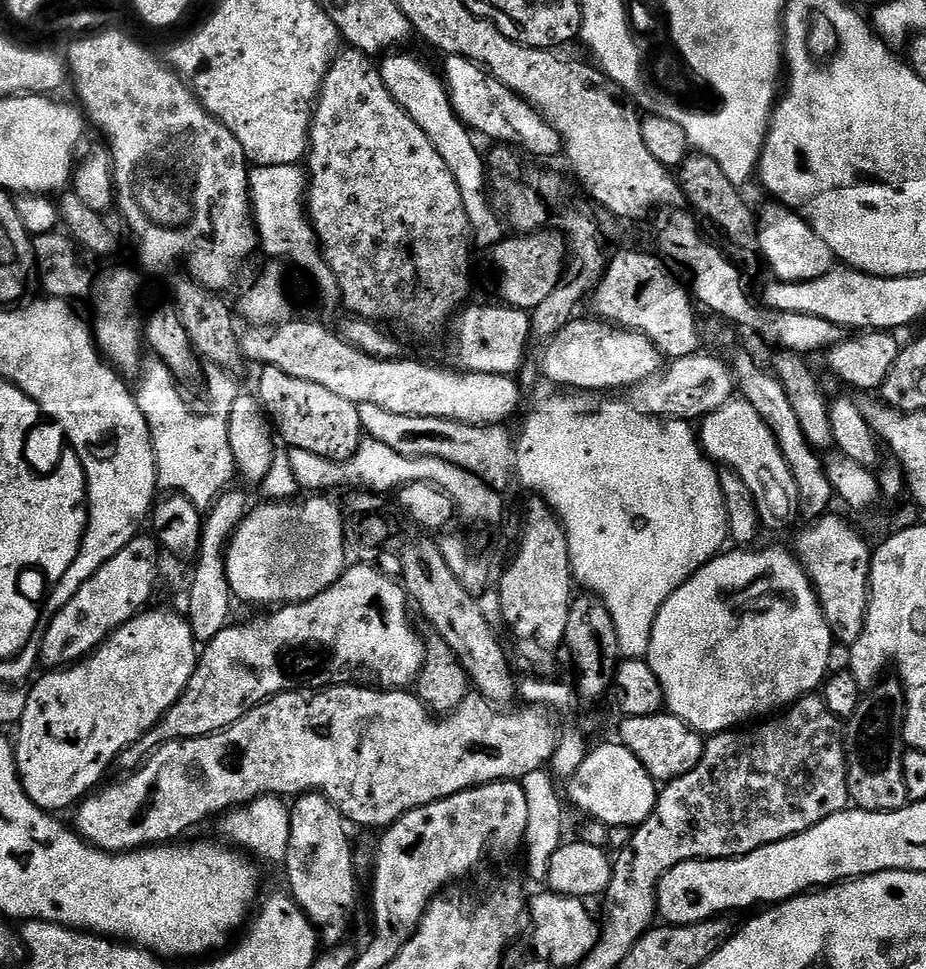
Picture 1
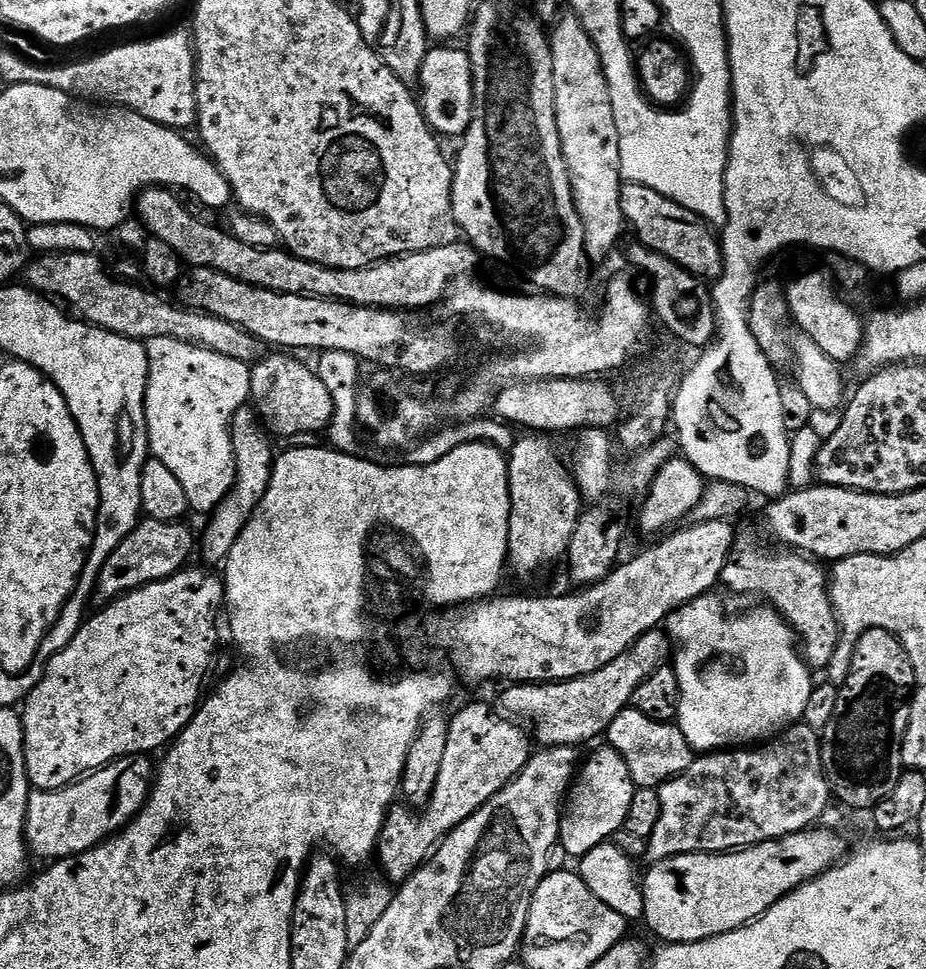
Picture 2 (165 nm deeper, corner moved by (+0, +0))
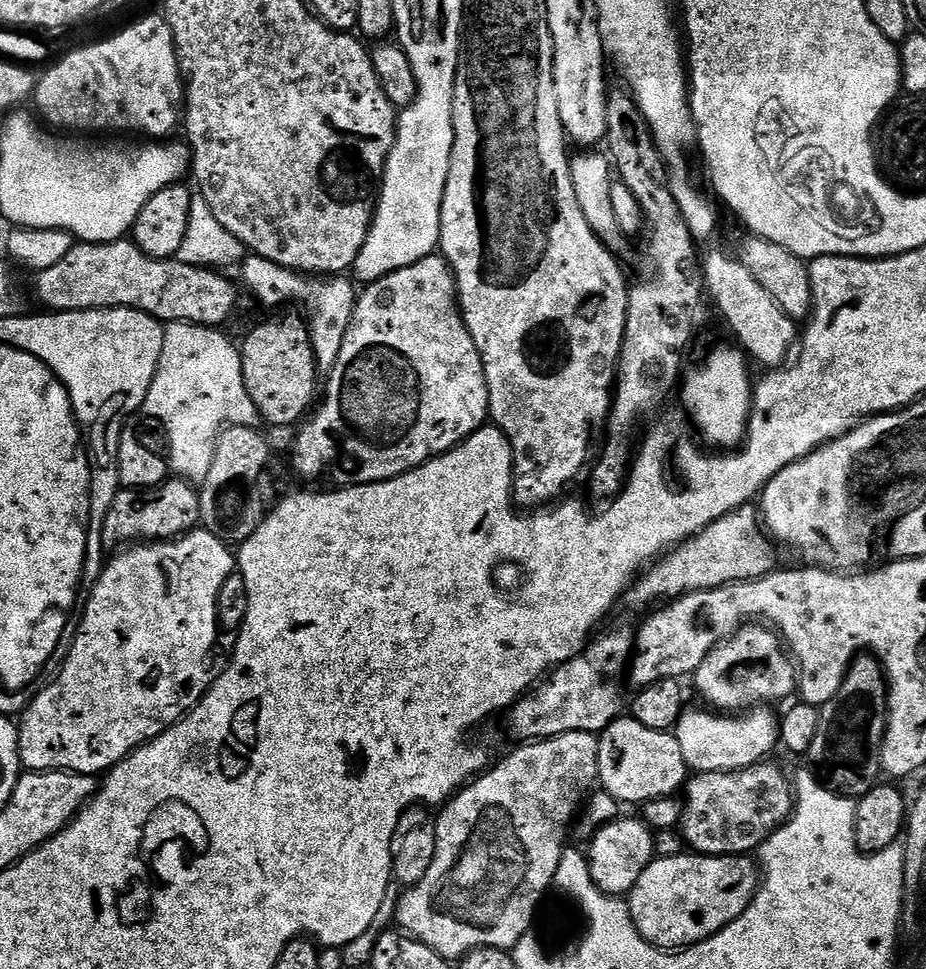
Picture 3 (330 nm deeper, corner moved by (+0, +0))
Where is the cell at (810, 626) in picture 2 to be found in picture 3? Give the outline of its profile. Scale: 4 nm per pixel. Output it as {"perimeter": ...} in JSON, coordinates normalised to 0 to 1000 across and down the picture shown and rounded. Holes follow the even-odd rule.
{"perimeter":[[[808,642],[800,646],[792,656],[781,660],[754,687],[749,696],[752,710],[766,732],[779,737],[802,737],[817,729],[829,729],[833,722],[847,722],[862,710],[862,689],[846,659],[833,647],[821,642]]]}

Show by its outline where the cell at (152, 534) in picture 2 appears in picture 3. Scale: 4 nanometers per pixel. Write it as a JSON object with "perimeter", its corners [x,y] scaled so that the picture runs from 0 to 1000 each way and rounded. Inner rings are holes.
{"perimeter":[[[183,493],[165,504],[135,504],[123,514],[123,522],[112,536],[112,555],[118,562],[138,563],[144,559],[180,559],[206,549],[216,541],[216,510],[213,501]]]}

